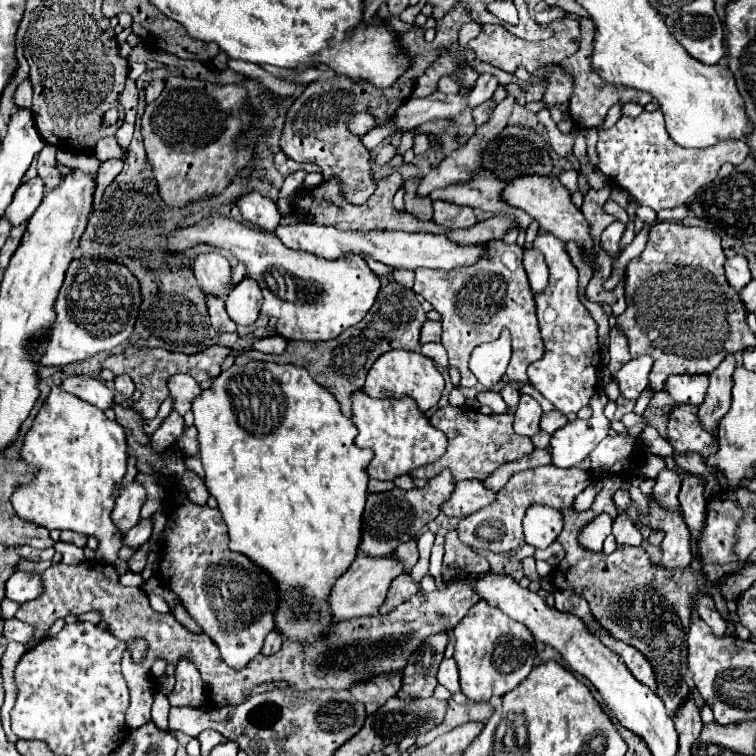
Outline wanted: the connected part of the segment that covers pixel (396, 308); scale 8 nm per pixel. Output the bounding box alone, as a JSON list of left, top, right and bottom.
[234,281,426,419]

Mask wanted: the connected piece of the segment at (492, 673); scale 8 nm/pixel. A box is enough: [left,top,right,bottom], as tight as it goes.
[452,601,534,701]

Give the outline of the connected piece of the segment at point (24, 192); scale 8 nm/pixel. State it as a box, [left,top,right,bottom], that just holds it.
[6,177,46,225]

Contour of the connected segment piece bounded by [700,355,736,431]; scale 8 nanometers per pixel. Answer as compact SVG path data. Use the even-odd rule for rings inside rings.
M728 355L712 373L710 373L710 387L704 403L700 405L700 421L708 431L714 431L720 419L730 409L730 391L732 391L732 373L736 369L734 355Z

